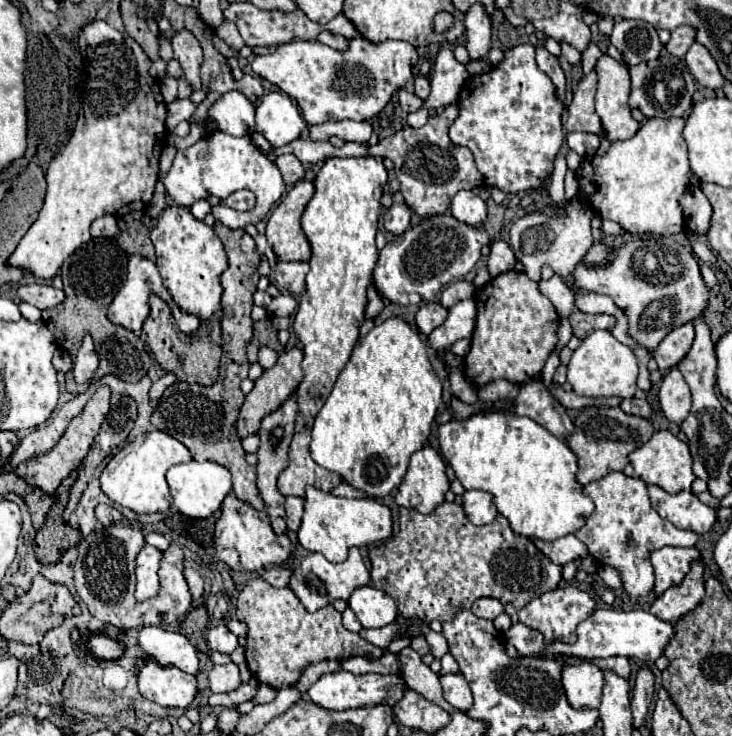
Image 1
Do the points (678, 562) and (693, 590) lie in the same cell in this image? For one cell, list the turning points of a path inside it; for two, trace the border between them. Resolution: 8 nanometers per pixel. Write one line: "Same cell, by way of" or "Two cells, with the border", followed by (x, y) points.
Two cells, with the border (653, 597), (661, 596), (669, 587), (678, 585), (691, 570), (692, 564), (702, 560)

